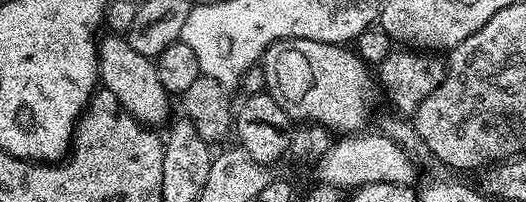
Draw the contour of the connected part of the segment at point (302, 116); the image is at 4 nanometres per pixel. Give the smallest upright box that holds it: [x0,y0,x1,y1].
[260,38,376,136]

